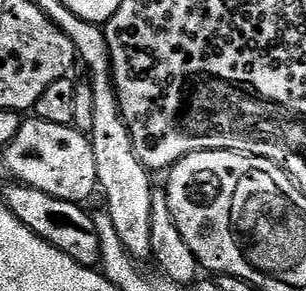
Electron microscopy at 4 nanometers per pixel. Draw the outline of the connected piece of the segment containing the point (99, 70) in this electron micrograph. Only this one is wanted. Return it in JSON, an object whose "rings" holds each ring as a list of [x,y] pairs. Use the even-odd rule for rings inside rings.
{"rings":[[[88,24],[81,29],[81,58],[89,69],[87,81],[94,92],[94,111],[92,127],[87,135],[89,147],[93,153],[93,167],[97,173],[100,197],[105,197],[105,206],[109,209],[108,225],[117,233],[122,245],[134,259],[148,259],[151,254],[150,240],[151,212],[155,192],[149,188],[150,171],[137,159],[133,145],[129,140],[129,130],[121,119],[121,110],[117,104],[117,93],[113,89],[109,69],[109,51],[105,49],[105,36],[98,27]]]}

